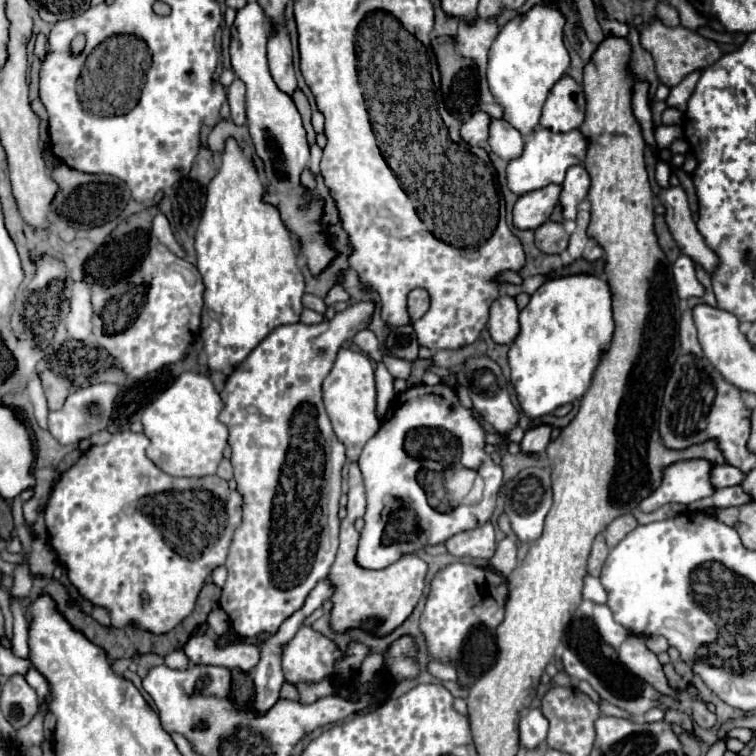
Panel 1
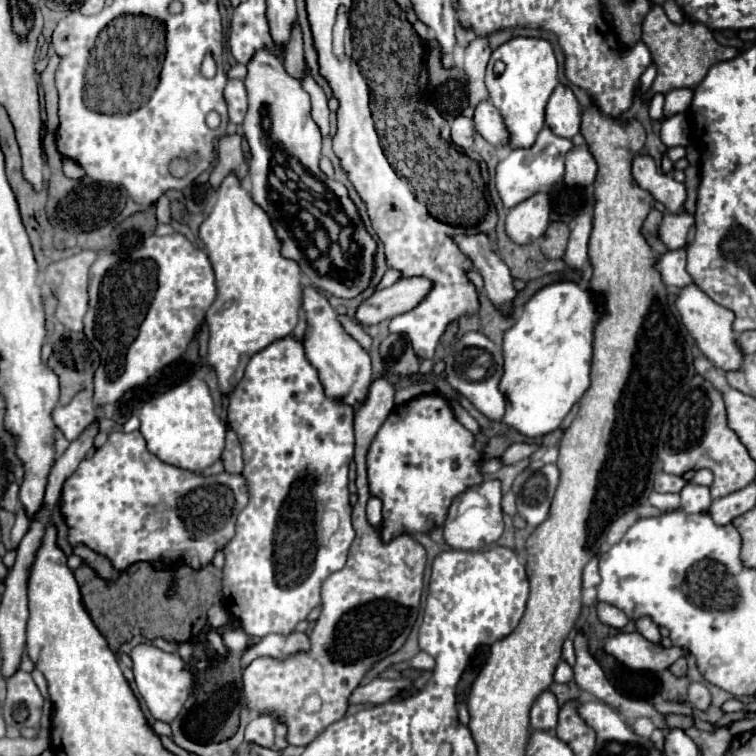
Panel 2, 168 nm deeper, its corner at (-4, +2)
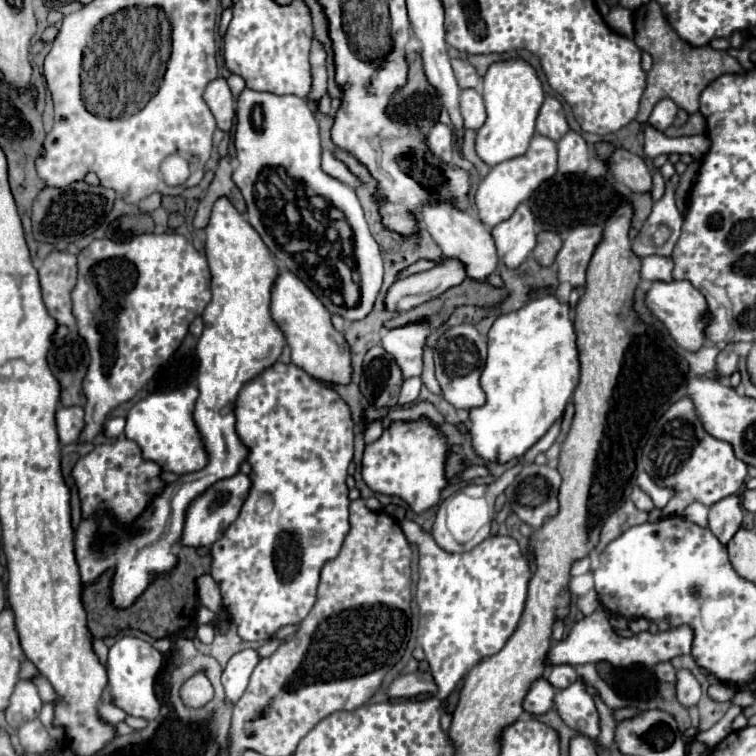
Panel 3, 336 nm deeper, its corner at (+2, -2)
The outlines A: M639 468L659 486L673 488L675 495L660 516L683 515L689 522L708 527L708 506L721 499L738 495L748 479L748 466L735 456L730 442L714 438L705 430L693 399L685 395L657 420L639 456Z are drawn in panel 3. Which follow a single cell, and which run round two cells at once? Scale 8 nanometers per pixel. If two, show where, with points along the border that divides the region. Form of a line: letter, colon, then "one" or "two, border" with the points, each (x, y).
A: two, border (707, 506), (700, 501), (692, 500), (681, 512), (682, 514)

